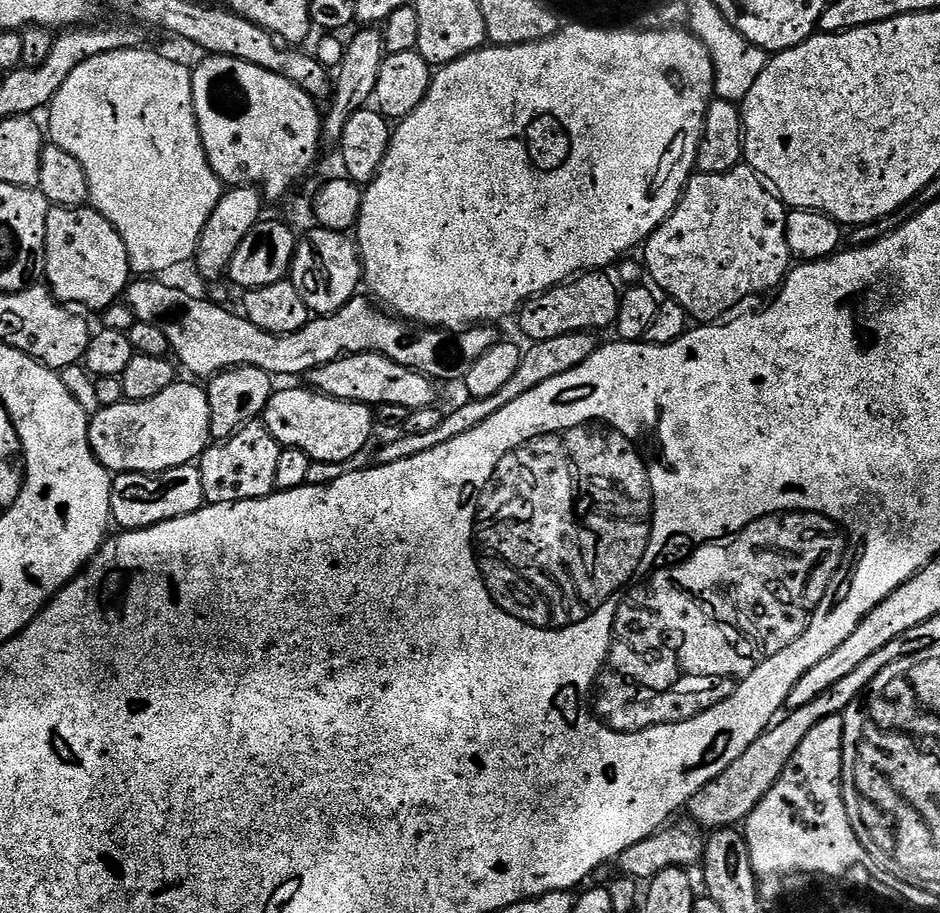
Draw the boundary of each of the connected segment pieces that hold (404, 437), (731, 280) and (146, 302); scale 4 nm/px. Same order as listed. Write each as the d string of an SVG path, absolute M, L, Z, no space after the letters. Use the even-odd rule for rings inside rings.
M591 331L571 332L562 334L562 338L546 338L529 343L527 345L529 348L523 349L518 362L518 371L491 398L465 399L465 404L458 405L450 414L449 412L444 414L439 425L434 430L427 431L426 434L403 433L397 435L399 436L397 440L382 445L377 450L376 456L374 452L375 463L389 464L390 462L402 462L402 458L414 458L414 454L434 450L434 446L442 446L446 442L450 442L450 438L458 438L458 434L466 434L470 430L474 430L474 426L482 426L482 422L486 422L486 418L498 414L498 410L502 410L505 406L510 406L510 402L514 402L514 398L522 398L522 394L534 390L534 386L542 386L542 382L550 382L550 378L558 378L558 374L566 374L570 370L582 366L582 362L586 362L586 358L590 358L590 354L594 354L598 347L598 340L592 336L595 335Z
M739 166L726 173L697 171L689 176L688 185L670 218L666 218L666 222L662 222L642 245L642 264L647 279L649 276L653 280L651 283L660 292L664 291L663 295L667 299L677 300L693 321L719 321L743 300L759 292L768 292L771 288L779 289L783 285L784 277L790 271L788 260L793 259L786 242L787 221L788 212L784 201L752 168Z
M148 278L133 279L126 289L128 307L137 320L150 322L158 326L162 334L166 334L175 359L182 368L184 363L186 371L203 378L218 376L222 372L229 372L231 368L257 368L273 378L303 377L313 368L353 352L376 352L410 370L432 377L433 381L460 382L470 366L474 366L474 362L478 362L478 358L482 358L490 346L498 343L495 327L473 326L463 330L426 328L381 310L364 294L353 296L346 306L334 314L309 319L308 324L302 326L302 330L294 330L294 334L279 336L254 326L254 322L250 322L243 314L235 316L230 309L220 304L199 300L172 284L152 283L156 282Z

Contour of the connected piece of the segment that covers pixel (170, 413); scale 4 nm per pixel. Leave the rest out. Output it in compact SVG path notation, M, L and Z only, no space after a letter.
M171 384L158 398L100 408L89 419L88 437L98 462L109 472L165 472L199 461L212 440L208 393L196 384Z

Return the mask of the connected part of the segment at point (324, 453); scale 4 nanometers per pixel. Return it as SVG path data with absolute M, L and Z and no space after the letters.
M311 387L284 388L273 391L270 402L264 407L263 422L270 430L270 434L285 448L306 450L311 460L318 462L346 462L354 458L354 454L365 451L372 440L372 424L374 425L374 412L369 405L355 404L349 400L335 400L323 396L321 392Z

